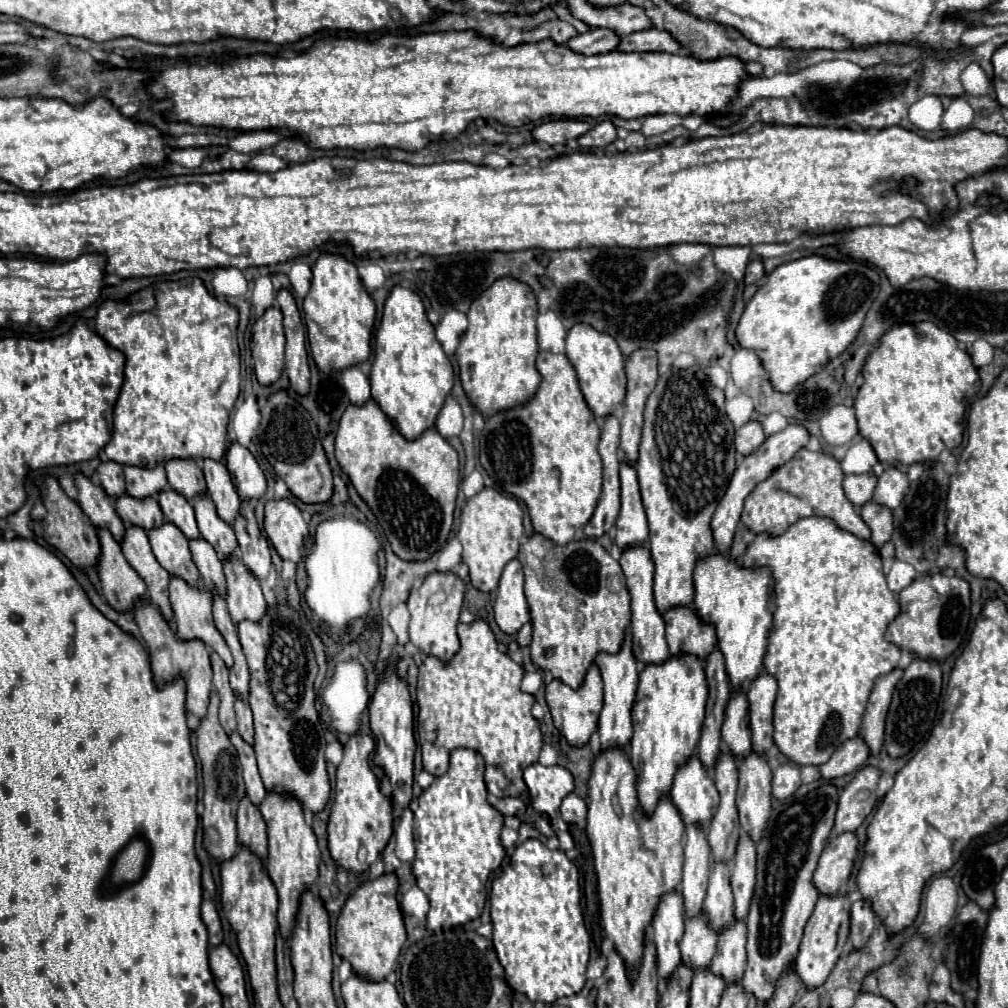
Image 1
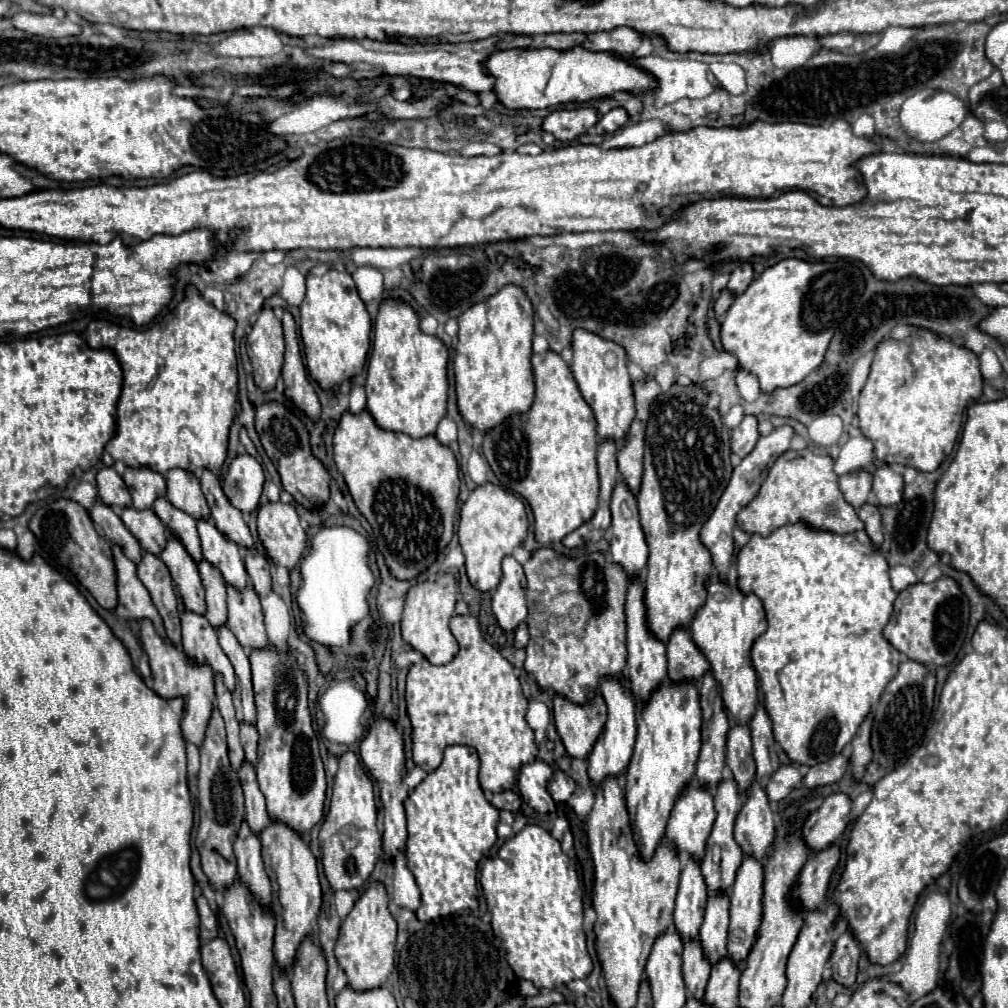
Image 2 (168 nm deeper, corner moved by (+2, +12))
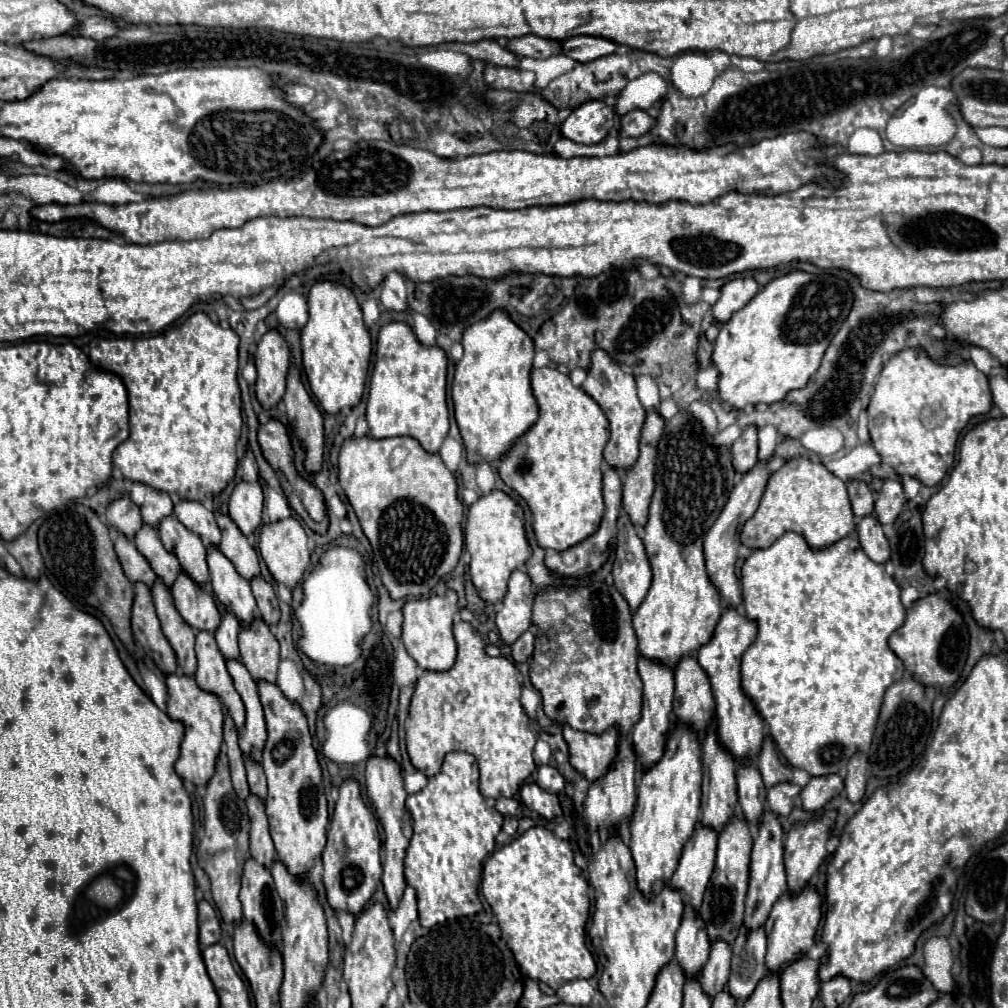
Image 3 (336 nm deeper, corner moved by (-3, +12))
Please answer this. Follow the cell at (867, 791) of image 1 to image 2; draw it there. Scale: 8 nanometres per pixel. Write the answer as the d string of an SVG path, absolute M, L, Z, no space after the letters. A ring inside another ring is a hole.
M834 793L824 799L824 803L808 817L804 825L804 839L810 849L820 851L842 837L846 825L850 823L852 799L846 793Z

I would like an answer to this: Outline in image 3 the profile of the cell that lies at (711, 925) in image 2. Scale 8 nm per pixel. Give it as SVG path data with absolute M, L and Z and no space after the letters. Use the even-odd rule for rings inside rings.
M715 941L711 945L709 961L705 963L701 971L701 989L709 993L713 999L719 991L725 991L727 979L729 979L729 967L731 967L731 949L725 941Z

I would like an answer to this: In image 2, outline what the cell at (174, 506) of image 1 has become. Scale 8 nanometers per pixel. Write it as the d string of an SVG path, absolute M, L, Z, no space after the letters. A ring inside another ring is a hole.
M158 497L154 501L154 511L164 521L164 525L184 543L190 557L198 563L202 559L202 549L200 549L200 537L196 531L196 519L176 509L166 497Z

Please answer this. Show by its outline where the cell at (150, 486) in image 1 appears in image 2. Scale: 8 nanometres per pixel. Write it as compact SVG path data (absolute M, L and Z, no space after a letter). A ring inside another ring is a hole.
M126 467L122 479L128 485L128 491L132 495L132 505L136 509L152 507L154 499L166 493L164 477L148 467Z

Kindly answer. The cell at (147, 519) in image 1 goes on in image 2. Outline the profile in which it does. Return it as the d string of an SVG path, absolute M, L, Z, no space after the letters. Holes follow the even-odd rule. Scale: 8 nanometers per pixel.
M124 507L120 511L120 519L130 529L130 533L140 541L142 549L158 555L166 545L166 525L152 509L134 509Z

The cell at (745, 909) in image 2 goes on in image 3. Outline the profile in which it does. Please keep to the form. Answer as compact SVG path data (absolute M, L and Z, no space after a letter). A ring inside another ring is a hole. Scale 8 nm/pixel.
M763 927L753 933L741 929L733 943L733 963L727 987L735 1003L745 1003L763 977L765 977L765 931Z

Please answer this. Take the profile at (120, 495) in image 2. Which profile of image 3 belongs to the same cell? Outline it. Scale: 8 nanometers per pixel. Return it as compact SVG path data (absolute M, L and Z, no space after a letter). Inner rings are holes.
M123 495L115 503L111 503L107 507L105 515L107 515L107 525L113 531L117 531L129 539L133 539L133 533L137 533L137 529L141 529L141 525L143 525L141 513L139 513L137 505L133 505L129 495Z

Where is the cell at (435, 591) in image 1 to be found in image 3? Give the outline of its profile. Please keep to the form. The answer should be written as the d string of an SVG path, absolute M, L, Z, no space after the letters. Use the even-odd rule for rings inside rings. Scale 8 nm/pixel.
M447 591L443 597L433 595L429 599L411 599L403 605L403 635L401 641L407 653L425 671L449 671L455 663L457 643L453 639L453 615L457 613L457 593Z

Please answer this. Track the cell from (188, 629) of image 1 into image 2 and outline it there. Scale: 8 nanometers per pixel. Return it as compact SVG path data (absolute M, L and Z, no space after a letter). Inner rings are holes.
M180 605L180 621L182 621L182 649L192 661L206 661L214 671L224 675L224 683L230 691L234 691L234 669L228 661L226 653L220 649L216 629L208 625L204 615L192 613Z

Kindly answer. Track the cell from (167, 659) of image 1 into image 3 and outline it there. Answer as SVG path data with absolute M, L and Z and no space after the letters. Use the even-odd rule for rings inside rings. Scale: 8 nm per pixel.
M169 675L167 677L169 701L167 701L167 715L173 721L183 723L185 737L181 743L181 757L175 763L175 771L181 779L191 781L193 785L207 785L209 777L215 773L217 753L223 745L223 707L221 701L203 689L197 687L195 679L183 675Z

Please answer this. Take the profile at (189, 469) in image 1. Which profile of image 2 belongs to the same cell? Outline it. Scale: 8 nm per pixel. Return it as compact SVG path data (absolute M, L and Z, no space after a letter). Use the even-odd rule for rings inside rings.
M170 469L166 473L166 481L168 481L168 501L182 509L184 513L192 515L194 519L208 519L210 517L210 509L206 503L206 497L200 489L200 481L194 473L186 471L186 469Z

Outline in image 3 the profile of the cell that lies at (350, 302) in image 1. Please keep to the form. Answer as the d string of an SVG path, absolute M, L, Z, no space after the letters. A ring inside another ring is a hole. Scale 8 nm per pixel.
M315 283L307 295L307 305L309 321L301 331L303 369L323 411L335 415L359 405L363 397L371 357L371 337L355 295L341 283Z

